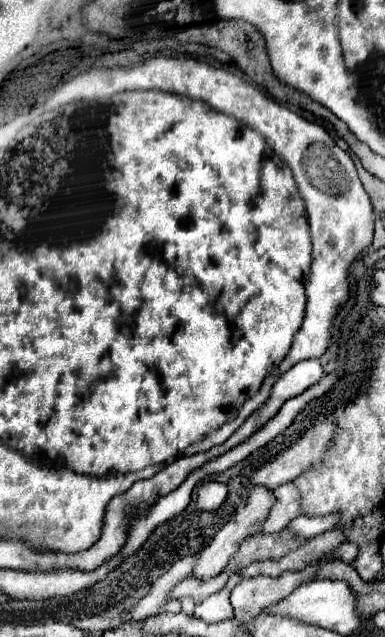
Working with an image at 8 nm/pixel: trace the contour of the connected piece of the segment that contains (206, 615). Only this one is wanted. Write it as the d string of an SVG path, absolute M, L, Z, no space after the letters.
M232 575L226 583L226 587L208 599L204 599L200 605L196 605L194 615L202 617L204 621L226 621L232 617L232 605L230 605L230 593L232 589L242 581L240 575Z

